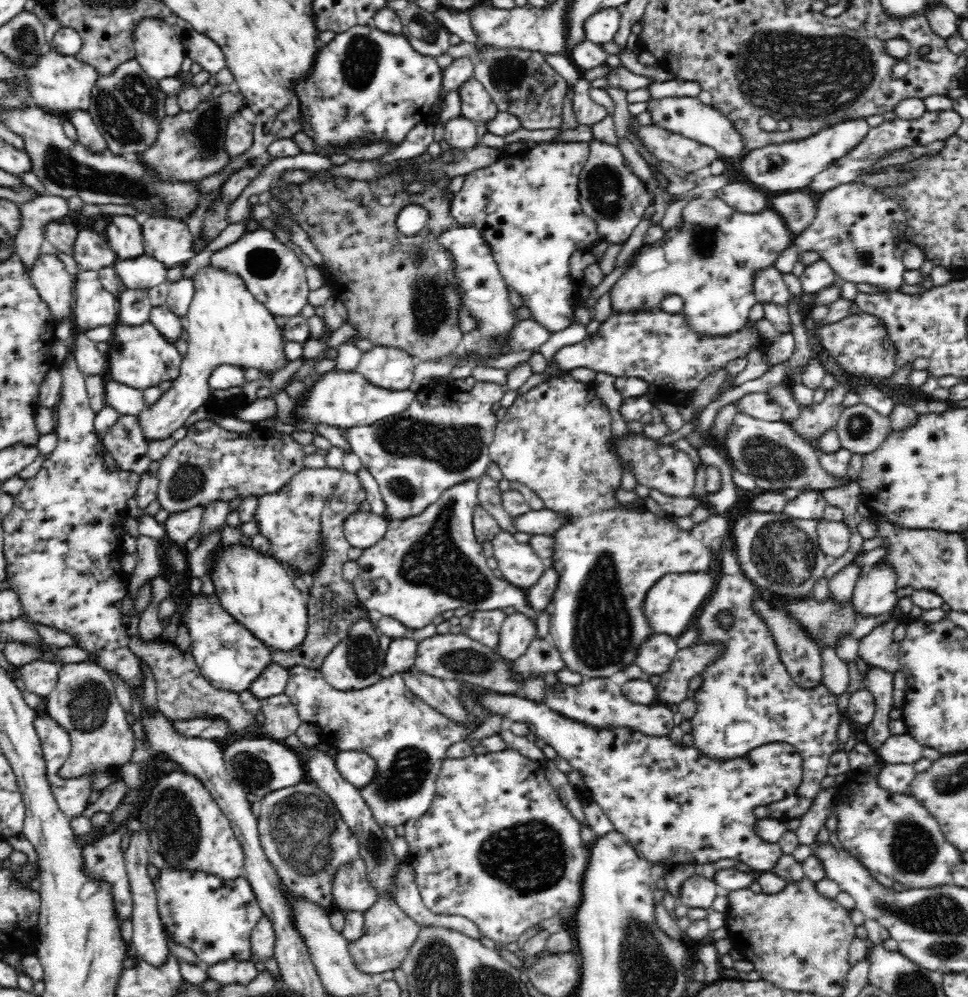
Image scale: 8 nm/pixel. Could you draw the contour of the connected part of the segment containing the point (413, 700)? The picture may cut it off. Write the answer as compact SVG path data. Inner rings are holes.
M292 666L287 668L288 684L284 693L294 701L302 722L308 722L319 728L321 742L340 751L363 751L373 760L376 760L377 769L372 782L364 788L360 788L360 794L370 807L376 823L380 827L398 826L407 820L422 816L432 804L435 784L438 773L442 769L446 757L446 750L455 742L466 740L465 738L474 732L488 718L492 716L489 710L485 710L478 698L482 696L482 689L462 683L459 688L459 700L466 707L466 711L472 715L470 726L462 726L452 722L446 715L438 712L429 704L424 703L418 696L407 692L400 684L396 676L383 677L377 684L362 690L342 692L334 689L324 677L322 672L308 669L304 666Z

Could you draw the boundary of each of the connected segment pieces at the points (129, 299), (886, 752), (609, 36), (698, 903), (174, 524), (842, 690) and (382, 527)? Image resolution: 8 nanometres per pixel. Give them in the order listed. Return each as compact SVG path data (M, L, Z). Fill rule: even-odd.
M146 289L123 290L118 297L118 322L128 326L138 326L149 320L154 306L152 306Z
M908 733L891 734L882 747L876 750L876 754L882 763L912 765L923 758L922 748Z
M604 7L585 20L584 32L588 41L602 44L613 40L619 24L619 10L616 7Z
M692 875L680 888L678 902L690 908L712 910L712 903L720 893L720 887L713 879L703 875Z
M196 506L190 510L170 513L165 521L165 536L172 543L184 547L186 542L198 532L203 512L201 506Z
M822 647L821 660L823 668L822 683L824 687L834 697L844 699L850 682L847 664L838 658L836 648L834 647Z
M358 511L343 520L344 534L349 545L362 550L376 544L386 534L389 524L372 511Z

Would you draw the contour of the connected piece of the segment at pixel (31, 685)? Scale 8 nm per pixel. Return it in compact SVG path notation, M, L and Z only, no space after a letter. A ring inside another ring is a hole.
M40 660L18 668L26 689L38 697L48 697L56 688L57 678L63 664L42 662Z

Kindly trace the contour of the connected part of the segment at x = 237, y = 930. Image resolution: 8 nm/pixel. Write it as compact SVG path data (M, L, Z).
M164 867L152 883L164 930L178 944L190 948L205 966L230 959L250 960L251 932L264 914L244 876L222 880L199 870Z

